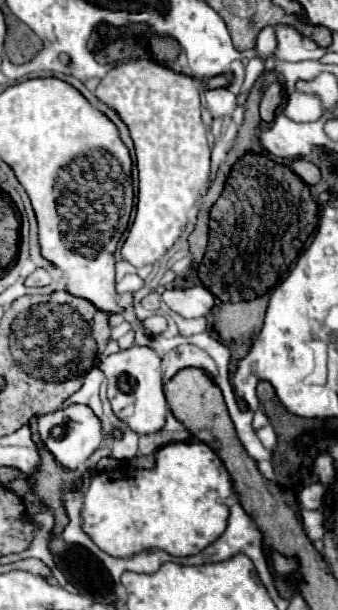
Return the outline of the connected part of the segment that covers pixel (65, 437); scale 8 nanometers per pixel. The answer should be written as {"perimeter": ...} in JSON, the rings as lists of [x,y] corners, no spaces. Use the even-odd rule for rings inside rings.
{"perimeter":[[[72,405],[72,407],[58,409],[56,413],[40,417],[38,419],[38,433],[40,433],[42,443],[54,455],[56,463],[60,463],[68,471],[80,469],[86,463],[86,459],[100,447],[100,441],[104,439],[100,419],[86,405]]]}

